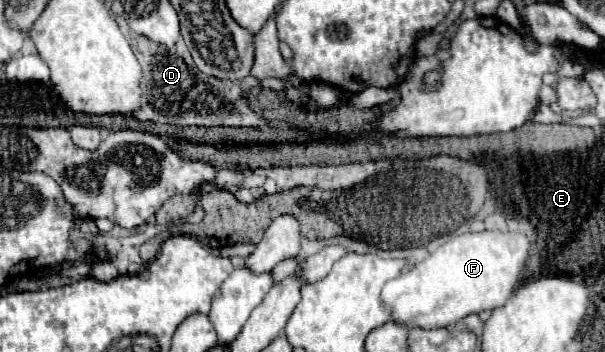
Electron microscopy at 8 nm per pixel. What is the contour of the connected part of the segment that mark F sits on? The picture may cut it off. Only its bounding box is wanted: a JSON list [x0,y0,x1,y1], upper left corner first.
[382,232,530,328]

